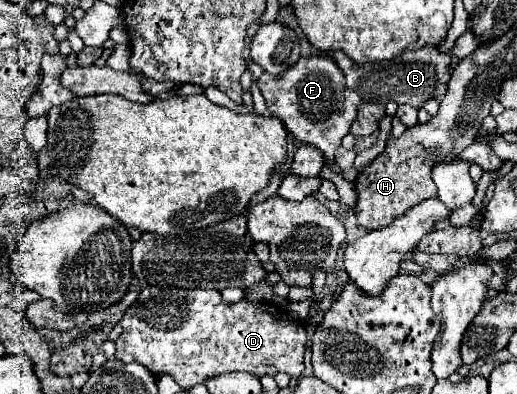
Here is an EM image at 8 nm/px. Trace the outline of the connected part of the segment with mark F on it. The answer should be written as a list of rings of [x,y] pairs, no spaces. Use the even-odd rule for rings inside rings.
[[[326,56],[300,58],[290,70],[278,76],[270,76],[264,72],[258,78],[258,88],[272,116],[284,120],[288,132],[296,140],[320,148],[328,158],[330,170],[334,170],[334,174],[342,174],[342,168],[334,160],[334,152],[336,148],[340,148],[342,138],[350,132],[360,98],[358,94],[346,90],[338,64],[334,64],[334,60]]]

